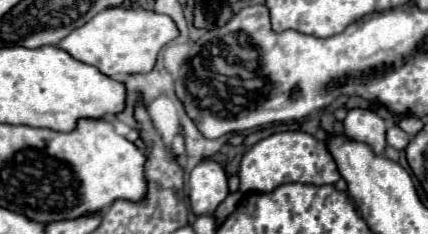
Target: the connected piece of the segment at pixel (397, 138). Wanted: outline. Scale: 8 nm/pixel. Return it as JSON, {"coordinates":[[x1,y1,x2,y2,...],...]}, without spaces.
{"coordinates":[[391,126,387,130,387,144,393,146,393,148,397,148,397,150,405,150,405,146,409,144,409,140,411,140,411,136,407,132,403,132,399,126]]}

